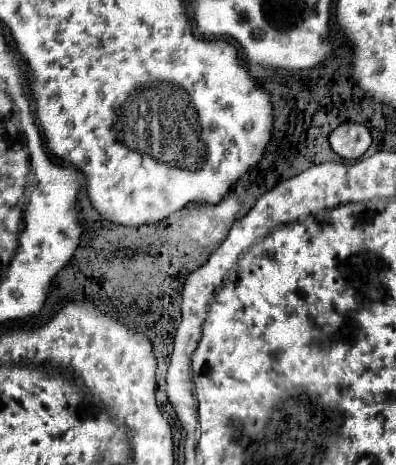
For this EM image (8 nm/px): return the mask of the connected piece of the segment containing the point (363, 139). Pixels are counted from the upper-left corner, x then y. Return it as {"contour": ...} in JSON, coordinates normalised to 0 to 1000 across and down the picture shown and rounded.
{"contour":[[[864,265],[833,286],[833,312],[864,342],[904,342],[934,316],[934,282],[904,265]]]}

